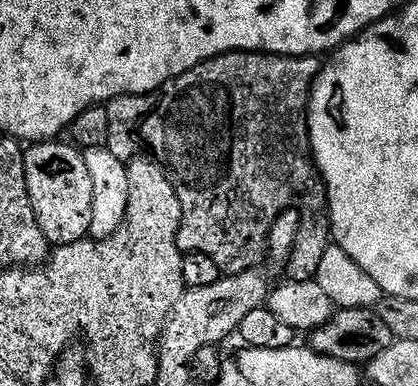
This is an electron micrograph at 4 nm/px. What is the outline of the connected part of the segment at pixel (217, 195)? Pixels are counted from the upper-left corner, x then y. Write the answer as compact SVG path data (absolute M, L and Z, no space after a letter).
M235 50L232 54L220 54L208 58L203 64L183 72L179 77L165 82L152 94L124 94L122 98L113 98L105 106L107 112L107 140L105 146L120 162L128 163L130 158L136 158L146 146L148 153L165 168L166 174L173 182L175 192L179 196L181 205L181 231L177 233L177 247L182 255L202 254L211 256L215 264L219 264L222 275L242 274L245 270L254 269L257 261L264 259L269 244L269 233L275 220L285 210L295 210L301 218L299 232L295 240L295 248L291 259L293 266L292 281L307 282L316 279L319 272L319 260L323 260L323 252L331 244L331 227L329 225L329 199L325 192L316 162L313 161L313 150L309 147L309 96L313 92L313 81L319 76L322 59L317 56L294 56L291 54L259 54Z

